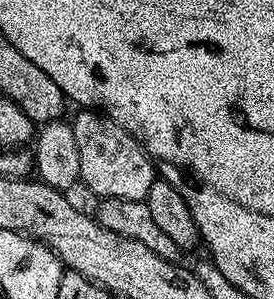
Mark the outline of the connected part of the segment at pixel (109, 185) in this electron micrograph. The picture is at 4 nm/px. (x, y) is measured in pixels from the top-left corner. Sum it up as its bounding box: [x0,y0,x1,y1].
[70,110,157,201]

